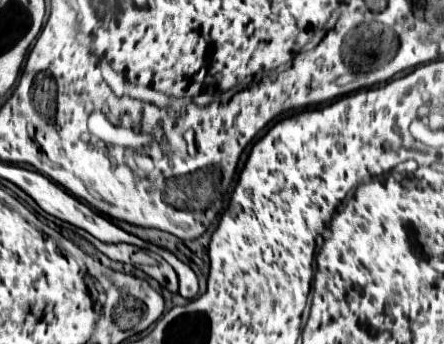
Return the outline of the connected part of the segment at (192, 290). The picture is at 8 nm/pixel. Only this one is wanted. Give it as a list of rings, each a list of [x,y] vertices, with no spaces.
[[[163,249],[163,259],[169,261],[173,265],[175,273],[179,275],[179,295],[185,299],[195,299],[197,291],[199,291],[199,281],[197,281],[195,271],[189,265],[181,263],[173,253],[169,253],[165,249]]]

